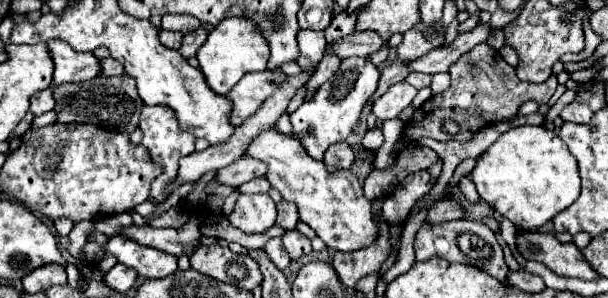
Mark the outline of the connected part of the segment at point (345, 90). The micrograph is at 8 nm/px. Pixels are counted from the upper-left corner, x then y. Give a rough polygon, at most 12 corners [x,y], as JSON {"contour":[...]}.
{"contour":[[346,58],[290,114],[294,136],[322,160],[358,126],[381,73]]}

